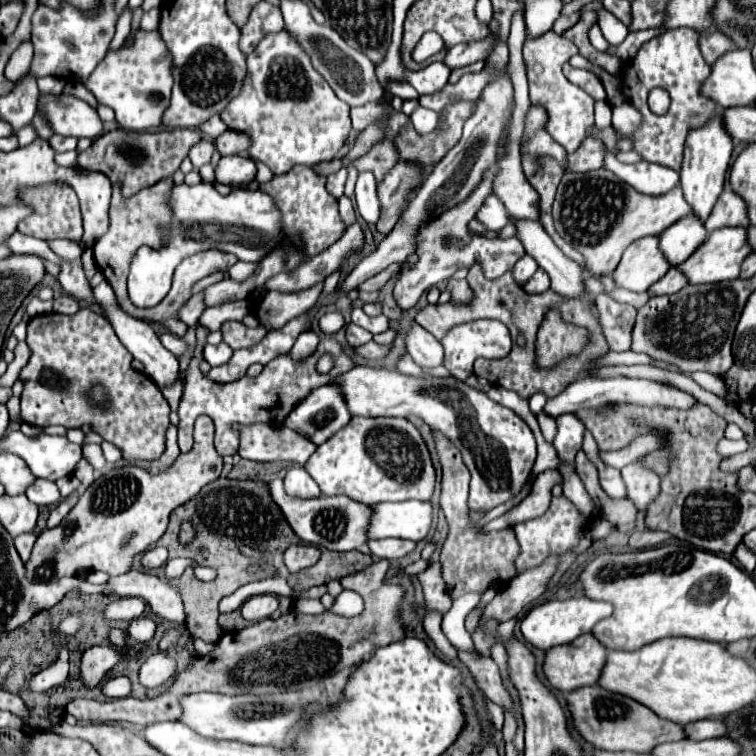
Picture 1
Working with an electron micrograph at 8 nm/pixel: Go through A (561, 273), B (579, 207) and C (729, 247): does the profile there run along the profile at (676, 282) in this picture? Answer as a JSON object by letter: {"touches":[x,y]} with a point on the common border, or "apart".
{"A":"apart","B":"apart","C":{"touches":[684,273]}}

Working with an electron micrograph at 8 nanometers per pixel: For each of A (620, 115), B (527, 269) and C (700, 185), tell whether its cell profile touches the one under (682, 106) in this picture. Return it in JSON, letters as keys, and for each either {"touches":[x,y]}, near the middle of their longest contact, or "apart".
{"A":{"touches":[636,126]},"B":"apart","C":{"touches":[686,136]}}

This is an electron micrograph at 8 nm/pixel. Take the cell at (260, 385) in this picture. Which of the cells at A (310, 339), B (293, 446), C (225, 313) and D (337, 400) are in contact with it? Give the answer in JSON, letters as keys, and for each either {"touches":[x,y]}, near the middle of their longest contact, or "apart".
{"A":{"touches":[307,355]},"B":{"touches":[239,442]},"C":{"touches":[203,328]},"D":{"touches":[312,392]}}

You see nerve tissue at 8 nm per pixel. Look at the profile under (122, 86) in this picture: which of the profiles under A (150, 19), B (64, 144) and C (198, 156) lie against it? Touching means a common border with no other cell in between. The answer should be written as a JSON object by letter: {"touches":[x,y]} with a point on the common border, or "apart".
{"A":{"touches":[147,31]},"B":"apart","C":"apart"}

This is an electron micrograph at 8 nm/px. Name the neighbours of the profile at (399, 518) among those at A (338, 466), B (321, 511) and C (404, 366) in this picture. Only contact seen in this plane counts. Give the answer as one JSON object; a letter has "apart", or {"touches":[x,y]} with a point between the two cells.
{"A":{"touches":[401,500]},"B":{"touches":[370,523]},"C":"apart"}

